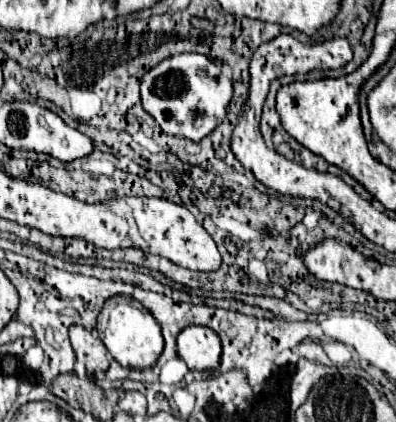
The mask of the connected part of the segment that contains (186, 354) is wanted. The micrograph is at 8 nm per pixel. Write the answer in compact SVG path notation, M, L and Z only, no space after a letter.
M201 325L185 327L177 337L177 353L191 371L217 369L221 359L219 335Z

